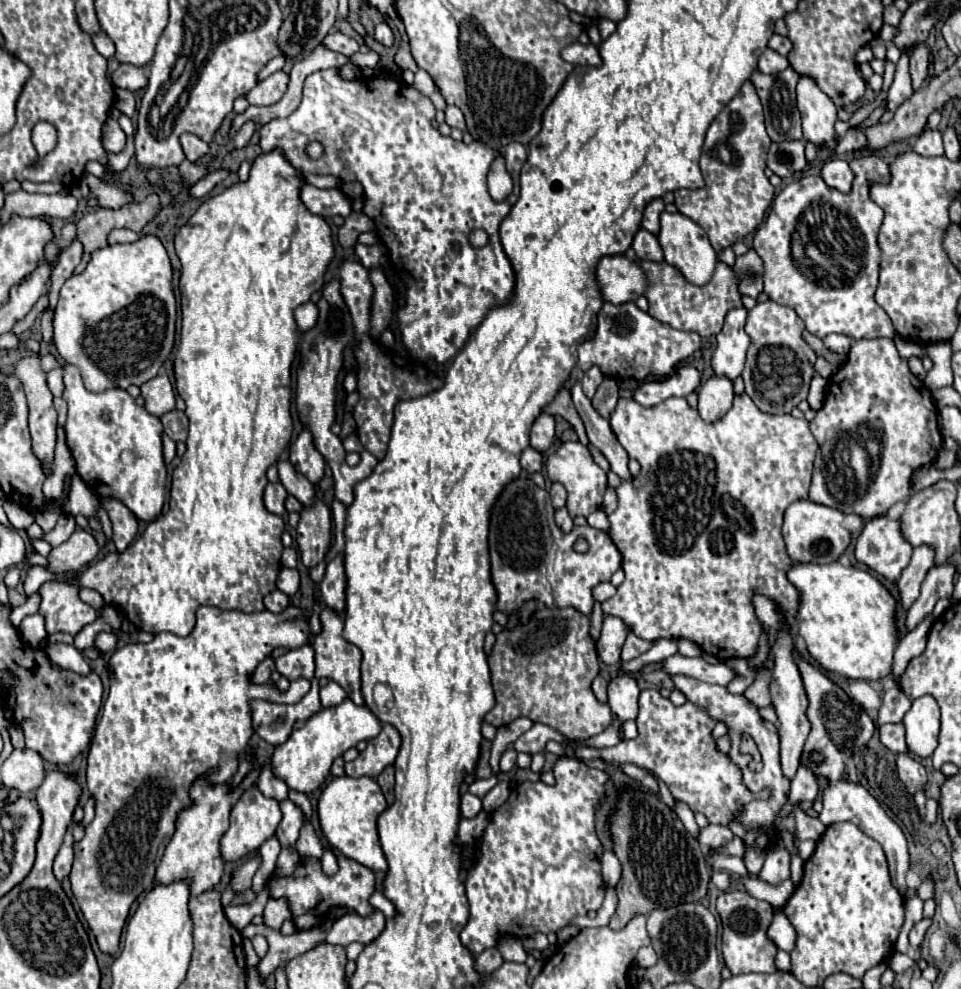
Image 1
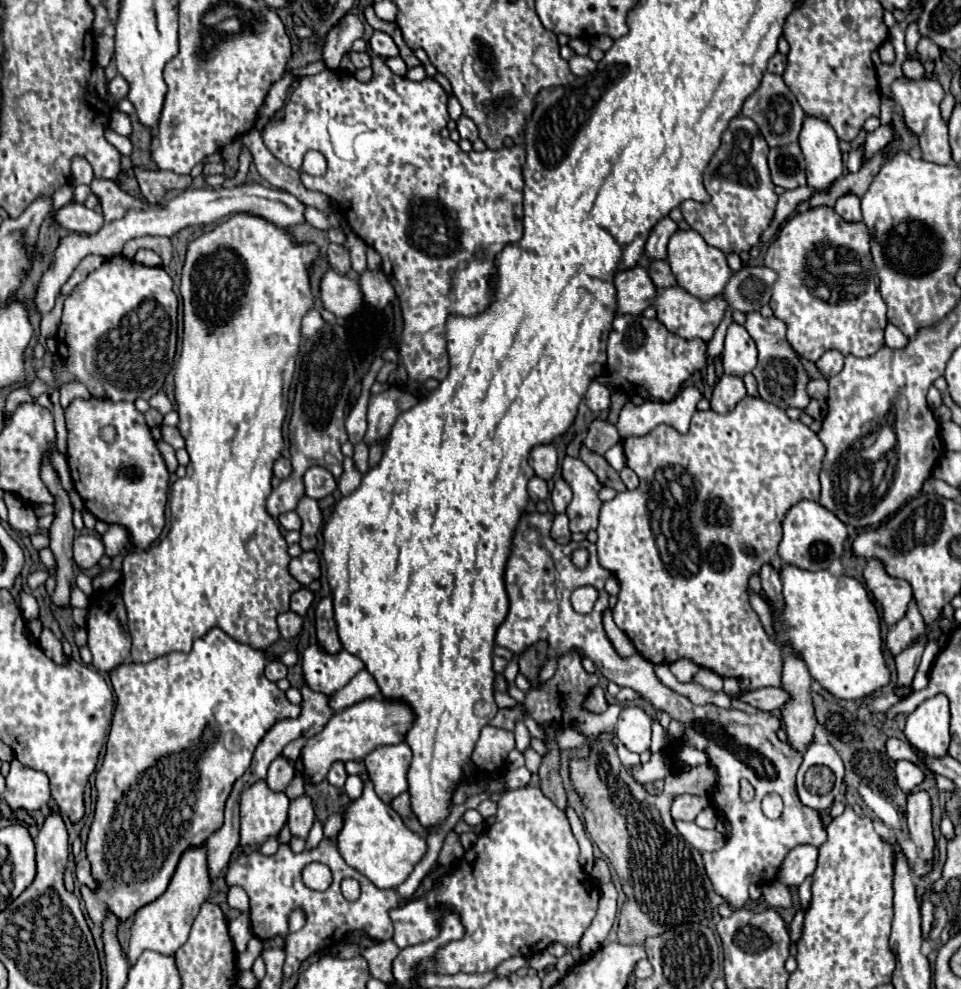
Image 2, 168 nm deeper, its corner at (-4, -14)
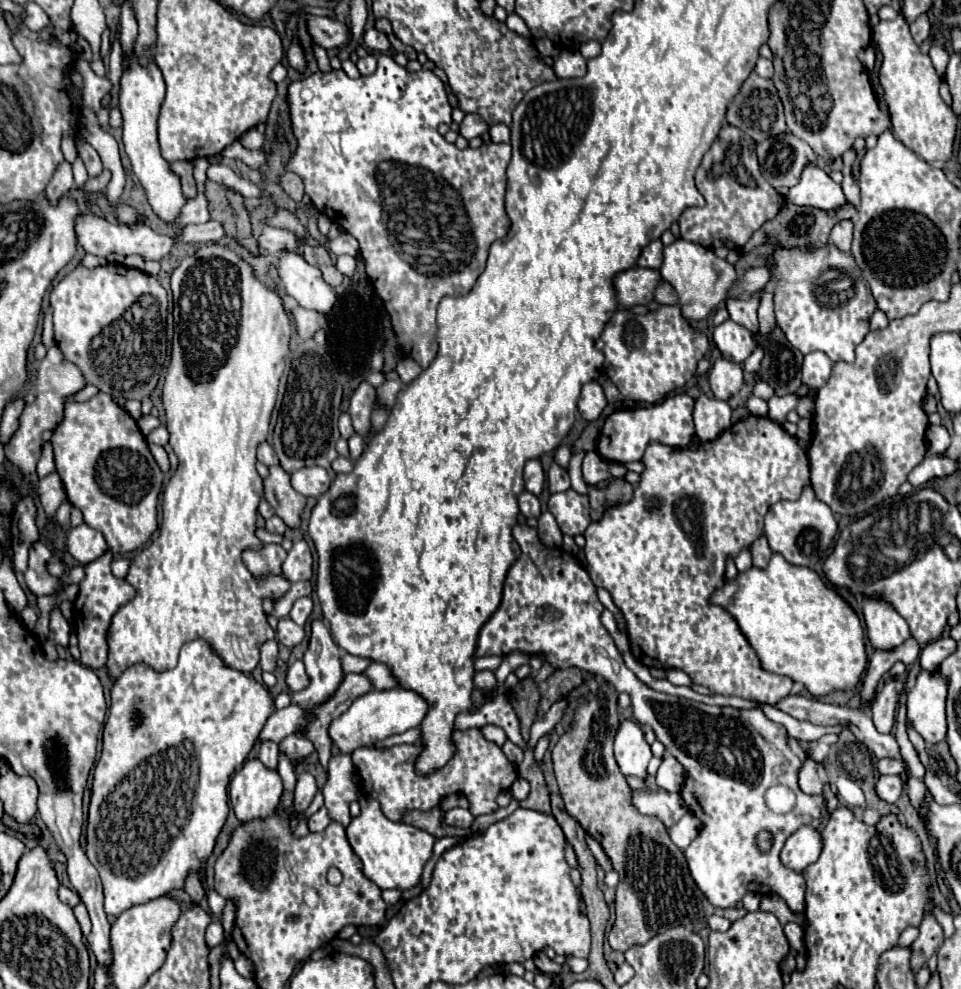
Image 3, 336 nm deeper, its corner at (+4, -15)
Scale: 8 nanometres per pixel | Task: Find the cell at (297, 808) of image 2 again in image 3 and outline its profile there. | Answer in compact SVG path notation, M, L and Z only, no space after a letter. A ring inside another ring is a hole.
M302 772L298 776L298 782L296 782L296 790L294 790L294 812L302 812L308 808L308 804L312 802L314 794L316 794L316 780L312 774L308 772Z

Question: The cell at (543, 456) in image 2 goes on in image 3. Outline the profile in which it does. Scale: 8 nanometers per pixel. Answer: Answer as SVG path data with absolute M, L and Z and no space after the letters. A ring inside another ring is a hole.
M528 460L524 468L524 480L526 480L526 490L540 496L544 488L544 470L540 460Z

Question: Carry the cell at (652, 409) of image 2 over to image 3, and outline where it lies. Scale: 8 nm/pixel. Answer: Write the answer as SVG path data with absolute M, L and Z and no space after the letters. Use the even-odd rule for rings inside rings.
M678 392L654 406L644 406L644 408L634 408L634 410L616 410L612 412L612 416L606 418L602 426L596 450L608 462L626 464L626 462L640 460L650 440L660 440L672 446L686 446L694 434L692 408L694 408L694 400L688 394Z

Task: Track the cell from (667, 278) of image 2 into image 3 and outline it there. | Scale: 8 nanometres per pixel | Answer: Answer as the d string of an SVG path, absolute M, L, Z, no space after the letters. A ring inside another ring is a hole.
M660 280L658 288L654 292L654 300L658 304L676 304L678 302L678 296L674 296L674 288L666 280Z

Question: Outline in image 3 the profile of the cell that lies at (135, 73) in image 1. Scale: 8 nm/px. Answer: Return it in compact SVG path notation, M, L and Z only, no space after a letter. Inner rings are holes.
M78 60L76 64L76 70L82 74L84 78L84 90L82 90L82 106L84 108L90 108L94 112L98 112L102 108L100 100L106 92L112 90L112 82L108 78L98 78L90 64L86 60Z

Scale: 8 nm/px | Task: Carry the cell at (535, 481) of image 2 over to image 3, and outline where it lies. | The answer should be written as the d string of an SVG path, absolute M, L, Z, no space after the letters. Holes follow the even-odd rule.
M524 490L522 494L520 494L520 498L518 498L518 504L520 504L520 512L528 518L528 516L540 516L540 500L538 500L538 496L534 496L532 492L528 492L528 490Z

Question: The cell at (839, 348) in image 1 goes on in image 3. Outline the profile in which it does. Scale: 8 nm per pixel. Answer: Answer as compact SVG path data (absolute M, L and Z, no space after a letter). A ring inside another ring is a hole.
M810 352L808 356L804 356L804 364L802 364L802 380L806 386L810 388L822 388L832 372L832 360L824 354L824 352Z

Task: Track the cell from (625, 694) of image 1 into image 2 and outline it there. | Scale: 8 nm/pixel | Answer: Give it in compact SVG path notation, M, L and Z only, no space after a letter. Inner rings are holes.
M626 705L618 717L616 735L628 751L640 755L644 751L650 751L652 721L640 707Z

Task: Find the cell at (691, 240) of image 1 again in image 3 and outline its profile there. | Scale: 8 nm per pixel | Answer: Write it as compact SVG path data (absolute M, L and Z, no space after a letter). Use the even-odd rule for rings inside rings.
M682 238L664 248L664 262L660 266L660 274L674 286L682 314L688 320L706 318L722 300L726 300L726 290L736 282L736 270L730 262L718 258L712 250L704 246Z

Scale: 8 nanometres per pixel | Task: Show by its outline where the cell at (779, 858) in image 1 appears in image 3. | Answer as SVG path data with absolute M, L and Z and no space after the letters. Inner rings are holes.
M804 826L794 832L780 854L780 860L786 868L802 874L810 864L814 864L820 856L820 834L814 826Z

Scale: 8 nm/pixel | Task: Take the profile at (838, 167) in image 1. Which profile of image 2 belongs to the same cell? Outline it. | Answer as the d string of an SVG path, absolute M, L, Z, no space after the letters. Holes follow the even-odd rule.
M852 193L844 195L838 199L834 211L846 221L846 223L858 223L862 221L862 215L860 215L860 199Z

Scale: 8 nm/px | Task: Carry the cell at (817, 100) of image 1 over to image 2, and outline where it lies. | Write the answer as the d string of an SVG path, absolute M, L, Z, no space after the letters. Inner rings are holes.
M806 117L800 133L800 147L806 157L808 187L814 191L828 191L844 171L834 129L818 117Z

